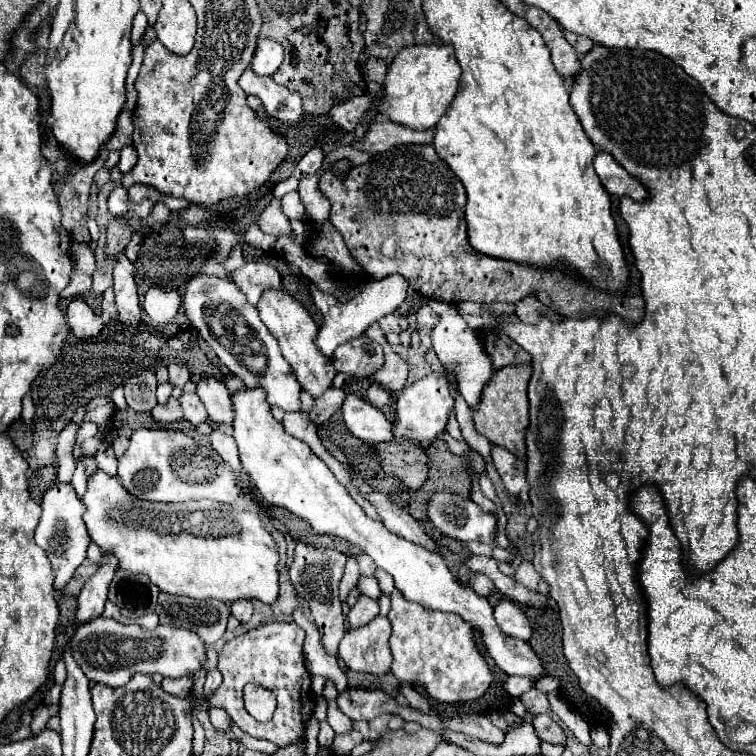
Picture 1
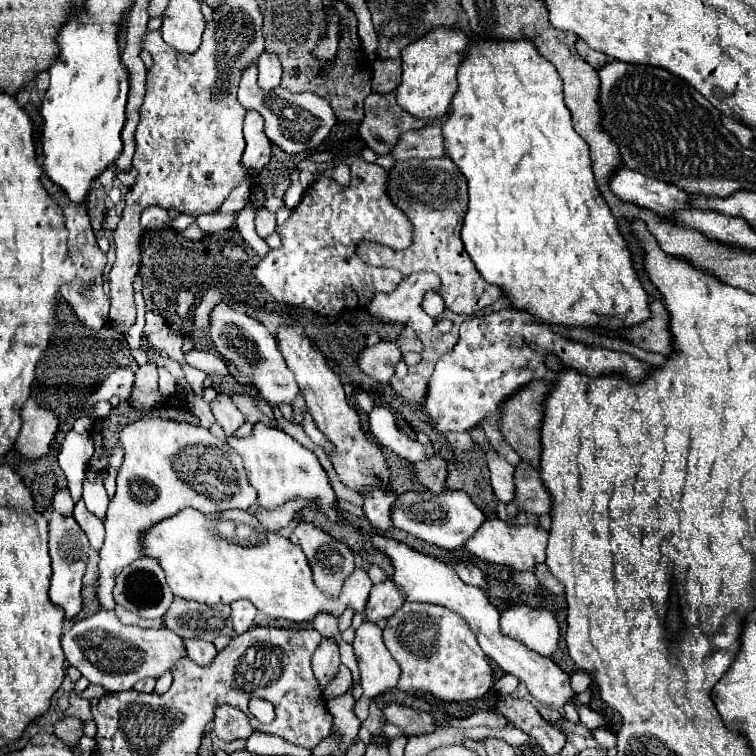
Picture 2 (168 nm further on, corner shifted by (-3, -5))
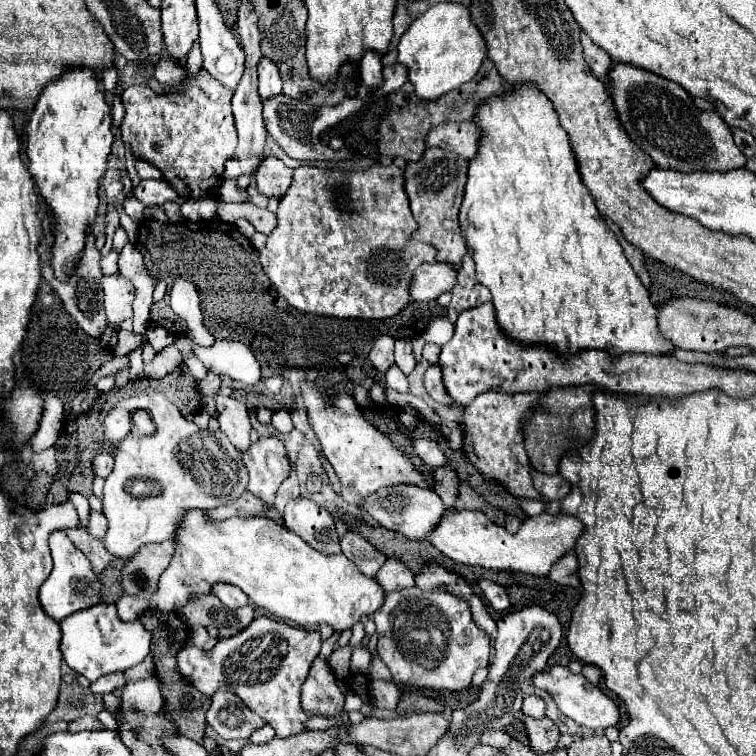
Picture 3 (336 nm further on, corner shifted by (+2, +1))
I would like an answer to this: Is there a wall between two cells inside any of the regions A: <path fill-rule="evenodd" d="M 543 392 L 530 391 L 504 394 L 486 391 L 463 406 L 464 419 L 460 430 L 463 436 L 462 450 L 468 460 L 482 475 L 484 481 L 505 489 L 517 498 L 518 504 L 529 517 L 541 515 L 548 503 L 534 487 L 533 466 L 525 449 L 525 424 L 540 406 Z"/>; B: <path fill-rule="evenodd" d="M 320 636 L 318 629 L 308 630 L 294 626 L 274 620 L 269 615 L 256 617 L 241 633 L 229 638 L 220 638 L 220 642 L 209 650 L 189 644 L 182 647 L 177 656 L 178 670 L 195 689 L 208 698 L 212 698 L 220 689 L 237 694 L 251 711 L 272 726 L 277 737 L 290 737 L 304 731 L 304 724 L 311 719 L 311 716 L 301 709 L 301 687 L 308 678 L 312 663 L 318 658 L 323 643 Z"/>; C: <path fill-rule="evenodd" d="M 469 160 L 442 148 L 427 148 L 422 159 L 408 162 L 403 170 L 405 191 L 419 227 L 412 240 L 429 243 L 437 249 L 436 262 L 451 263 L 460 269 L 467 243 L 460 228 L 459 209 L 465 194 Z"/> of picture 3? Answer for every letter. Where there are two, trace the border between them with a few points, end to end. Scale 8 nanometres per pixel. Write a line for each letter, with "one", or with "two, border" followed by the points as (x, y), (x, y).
A: two, border (517, 498), (537, 498), (544, 505)
B: one
C: one

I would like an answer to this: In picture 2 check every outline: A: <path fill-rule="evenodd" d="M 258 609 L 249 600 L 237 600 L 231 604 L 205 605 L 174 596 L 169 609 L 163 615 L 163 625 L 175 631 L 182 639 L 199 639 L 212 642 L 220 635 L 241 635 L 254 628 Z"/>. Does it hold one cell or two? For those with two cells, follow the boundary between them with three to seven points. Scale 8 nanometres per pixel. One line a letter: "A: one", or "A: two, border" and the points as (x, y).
A: two, border (230, 604), (229, 615), (234, 634)

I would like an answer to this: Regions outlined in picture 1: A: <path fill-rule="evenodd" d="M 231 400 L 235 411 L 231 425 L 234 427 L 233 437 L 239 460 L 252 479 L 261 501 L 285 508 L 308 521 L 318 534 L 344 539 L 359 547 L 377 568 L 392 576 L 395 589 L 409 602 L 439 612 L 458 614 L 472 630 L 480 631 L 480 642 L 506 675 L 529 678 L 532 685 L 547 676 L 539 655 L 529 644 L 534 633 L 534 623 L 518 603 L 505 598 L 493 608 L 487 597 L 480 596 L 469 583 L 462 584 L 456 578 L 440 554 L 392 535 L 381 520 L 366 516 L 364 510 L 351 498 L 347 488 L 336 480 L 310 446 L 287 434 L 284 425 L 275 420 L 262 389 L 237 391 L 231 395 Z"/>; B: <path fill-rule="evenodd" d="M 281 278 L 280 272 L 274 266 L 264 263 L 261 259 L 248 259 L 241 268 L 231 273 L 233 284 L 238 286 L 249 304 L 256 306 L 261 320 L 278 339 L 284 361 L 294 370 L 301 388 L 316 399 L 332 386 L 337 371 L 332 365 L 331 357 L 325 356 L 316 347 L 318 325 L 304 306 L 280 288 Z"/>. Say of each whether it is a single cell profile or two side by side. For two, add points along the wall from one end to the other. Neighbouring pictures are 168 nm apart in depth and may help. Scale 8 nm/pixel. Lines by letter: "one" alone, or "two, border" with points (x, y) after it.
A: two, border (493, 608), (492, 612), (495, 621), (506, 633), (528, 642)
B: two, border (279, 288), (267, 288), (256, 305)

